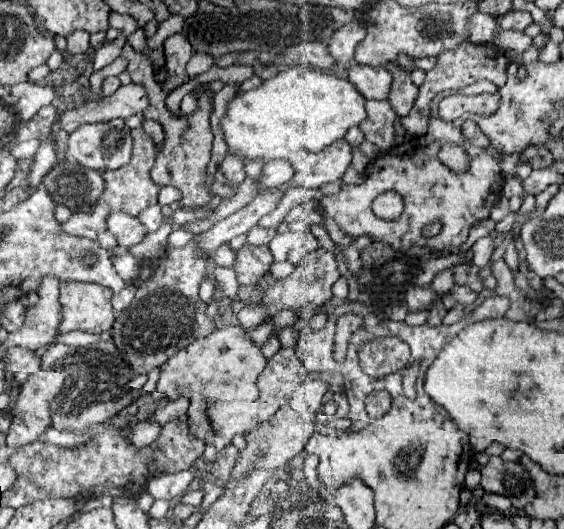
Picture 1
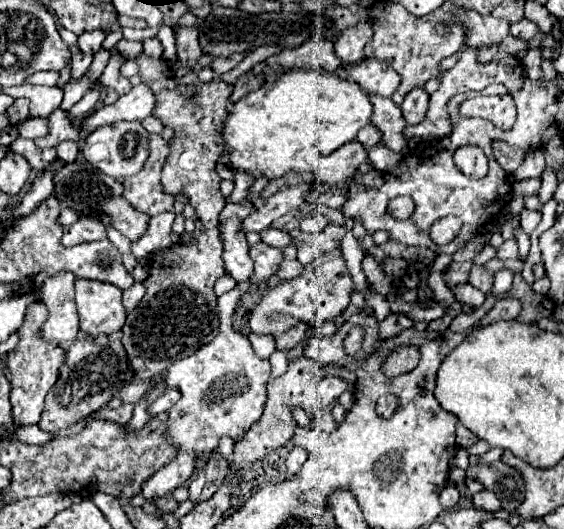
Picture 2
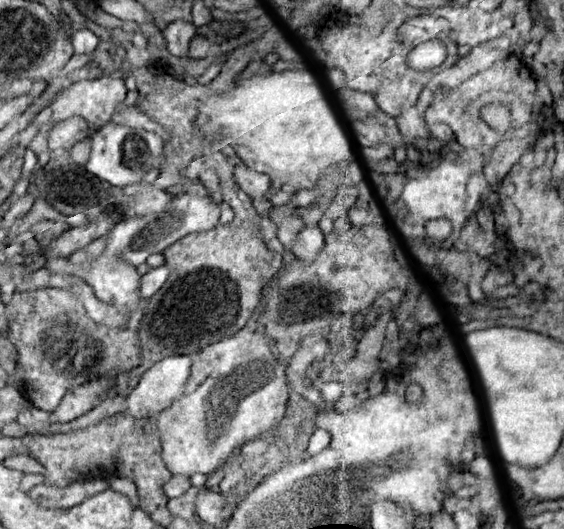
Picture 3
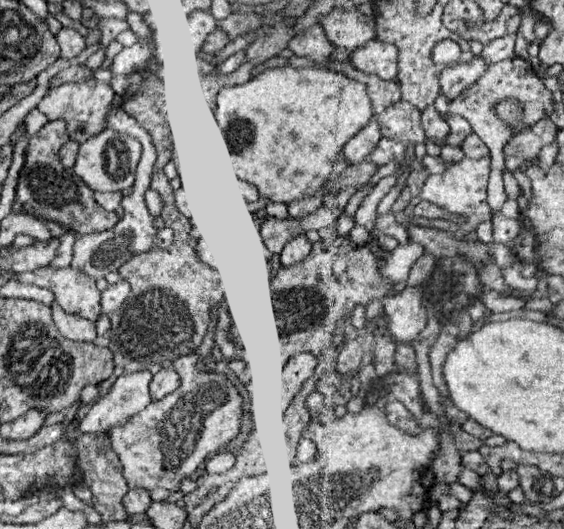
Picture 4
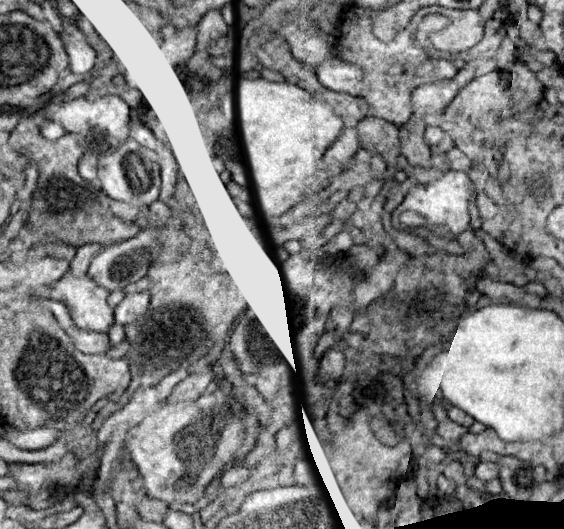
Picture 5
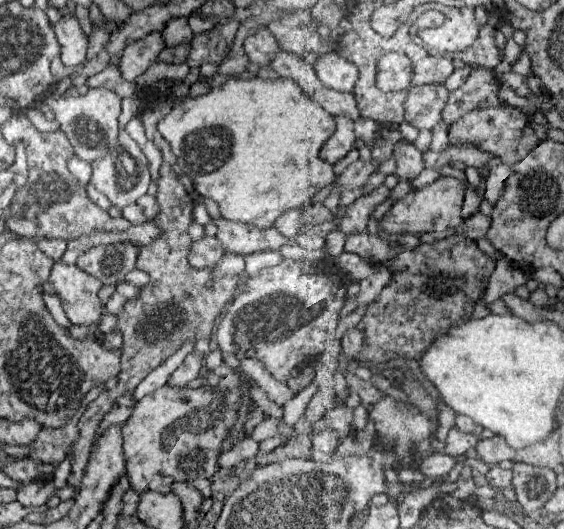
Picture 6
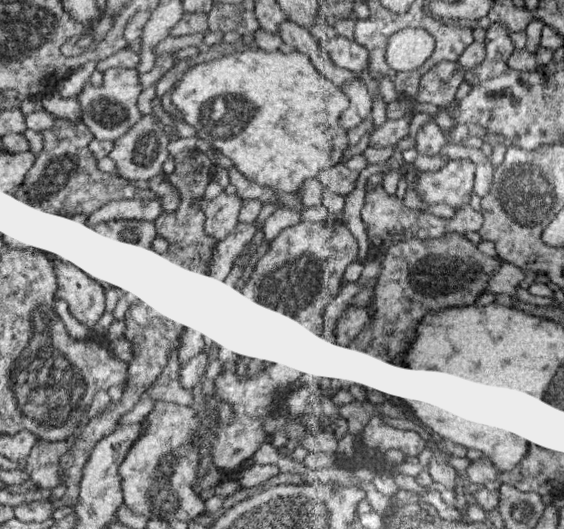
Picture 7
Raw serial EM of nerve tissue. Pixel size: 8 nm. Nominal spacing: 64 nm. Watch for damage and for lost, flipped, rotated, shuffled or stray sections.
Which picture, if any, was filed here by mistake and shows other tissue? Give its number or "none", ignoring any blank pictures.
none

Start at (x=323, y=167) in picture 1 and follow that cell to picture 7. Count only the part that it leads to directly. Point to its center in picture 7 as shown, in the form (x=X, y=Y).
(x=361, y=100)

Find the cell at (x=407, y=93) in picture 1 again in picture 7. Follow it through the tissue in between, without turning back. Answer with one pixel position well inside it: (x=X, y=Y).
(x=430, y=141)

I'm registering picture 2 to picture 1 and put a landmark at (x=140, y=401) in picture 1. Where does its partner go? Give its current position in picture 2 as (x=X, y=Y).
(x=127, y=399)

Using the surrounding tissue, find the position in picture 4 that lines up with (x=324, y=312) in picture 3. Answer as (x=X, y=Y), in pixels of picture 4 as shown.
(x=308, y=324)

